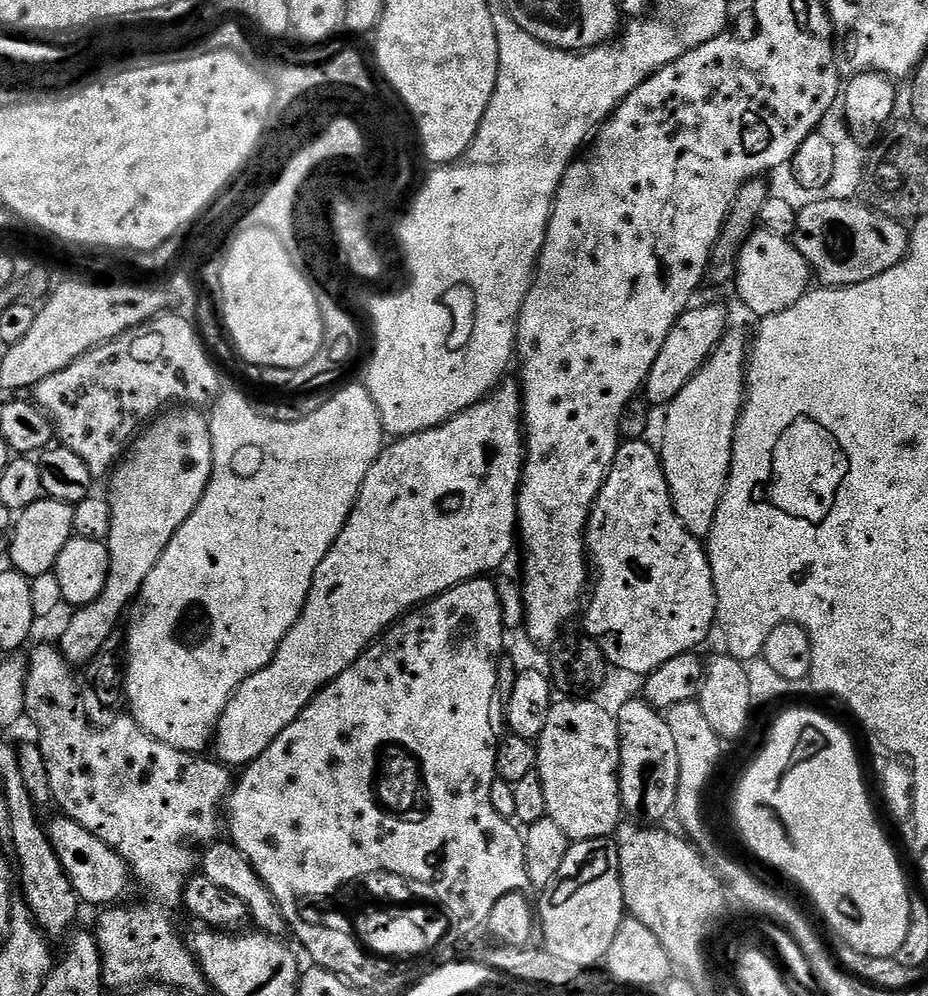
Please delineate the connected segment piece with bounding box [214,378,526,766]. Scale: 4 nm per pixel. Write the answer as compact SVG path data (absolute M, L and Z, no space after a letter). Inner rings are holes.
M511 378L505 379L495 392L485 396L484 399L479 400L474 406L470 406L465 412L459 412L457 416L450 418L446 423L413 436L401 436L393 439L381 452L380 457L374 462L374 466L370 466L370 470L360 487L356 505L352 508L352 513L342 530L342 534L338 534L334 546L330 546L326 558L322 558L322 562L312 579L312 585L308 591L300 620L288 631L271 662L262 670L250 674L250 678L241 682L238 690L230 698L230 702L224 707L224 712L220 715L214 733L214 749L216 748L217 752L215 752L215 755L228 766L233 766L232 764L247 766L254 763L272 745L274 738L278 738L278 734L282 734L282 730L286 730L286 726L290 726L290 722L294 722L298 718L298 714L302 714L302 710L306 710L306 706L316 697L316 693L321 688L325 688L331 680L338 678L338 674L345 672L367 648L377 643L401 617L411 613L417 606L436 599L444 592L449 592L451 588L456 588L459 584L465 584L468 580L484 578L495 573L497 571L495 568L511 554L512 543L515 545L518 540L516 499L520 493L520 478L524 470L525 459L524 398L519 383L515 379L511 380Z

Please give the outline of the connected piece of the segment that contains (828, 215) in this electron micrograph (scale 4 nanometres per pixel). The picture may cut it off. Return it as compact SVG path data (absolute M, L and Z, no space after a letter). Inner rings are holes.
M856 198L816 199L797 211L794 243L823 287L845 288L858 286L858 282L870 282L870 278L894 270L894 266L906 258L912 237L901 221L885 216L876 208L859 204Z

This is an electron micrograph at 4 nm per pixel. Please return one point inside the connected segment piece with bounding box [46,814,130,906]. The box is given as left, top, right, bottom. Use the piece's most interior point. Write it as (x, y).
(99, 875)

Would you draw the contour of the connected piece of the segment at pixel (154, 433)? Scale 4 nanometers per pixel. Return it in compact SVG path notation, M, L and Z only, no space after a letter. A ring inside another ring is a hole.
M180 406L175 410L165 411L157 415L128 445L128 451L120 458L107 481L106 499L110 502L110 534L108 545L108 577L102 594L93 604L75 609L60 636L58 647L69 664L87 666L105 647L109 640L117 635L116 627L128 608L132 599L141 595L150 570L162 558L166 546L170 546L170 538L178 534L182 522L194 514L202 494L212 477L212 439L210 438L209 417L204 416L199 407Z

